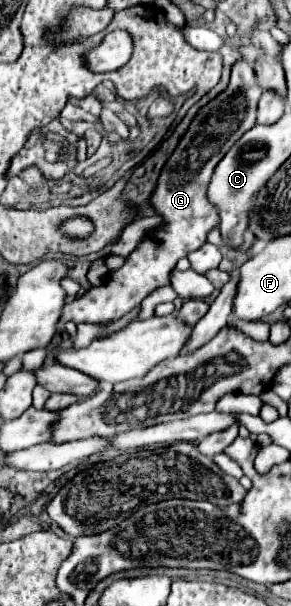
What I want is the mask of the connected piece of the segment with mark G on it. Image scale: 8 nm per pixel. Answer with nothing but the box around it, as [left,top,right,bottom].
[60,61,262,325]

